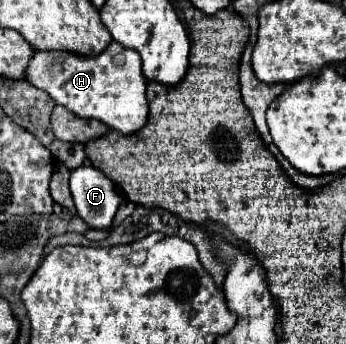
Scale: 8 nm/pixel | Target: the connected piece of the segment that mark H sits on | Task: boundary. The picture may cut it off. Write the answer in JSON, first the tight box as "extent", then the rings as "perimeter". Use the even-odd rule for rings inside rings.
{"extent":[27,42,149,134],"perimeter":[[[111,42],[111,46],[97,58],[79,58],[77,54],[71,54],[71,52],[35,52],[27,68],[27,80],[33,82],[39,90],[47,92],[59,106],[65,106],[69,112],[81,118],[95,118],[121,134],[135,134],[147,122],[147,114],[149,114],[149,104],[145,94],[147,80],[141,74],[141,58],[135,50],[123,48],[117,42]],[[115,54],[121,54],[123,62],[119,64],[113,62]]]}

